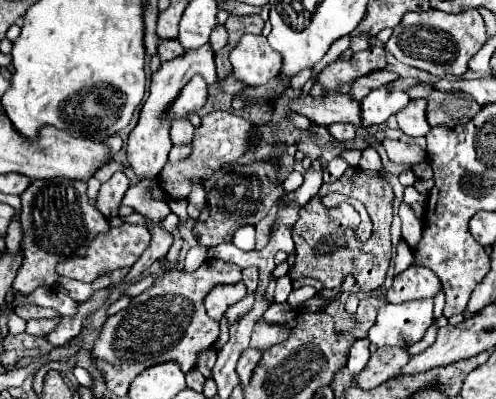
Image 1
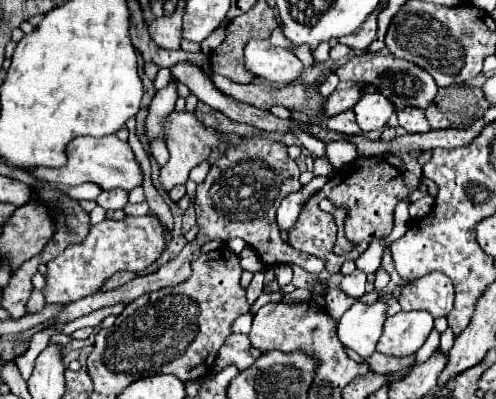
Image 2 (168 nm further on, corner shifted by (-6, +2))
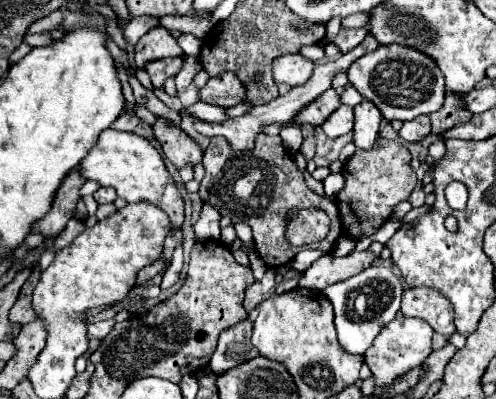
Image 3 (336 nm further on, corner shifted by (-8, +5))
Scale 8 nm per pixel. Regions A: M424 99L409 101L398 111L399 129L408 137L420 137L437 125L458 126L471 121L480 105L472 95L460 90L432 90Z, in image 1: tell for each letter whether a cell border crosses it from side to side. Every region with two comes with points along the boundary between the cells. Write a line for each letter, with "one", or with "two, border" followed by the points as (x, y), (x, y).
A: two, border (427, 98), (424, 106), (424, 116), (431, 126)

